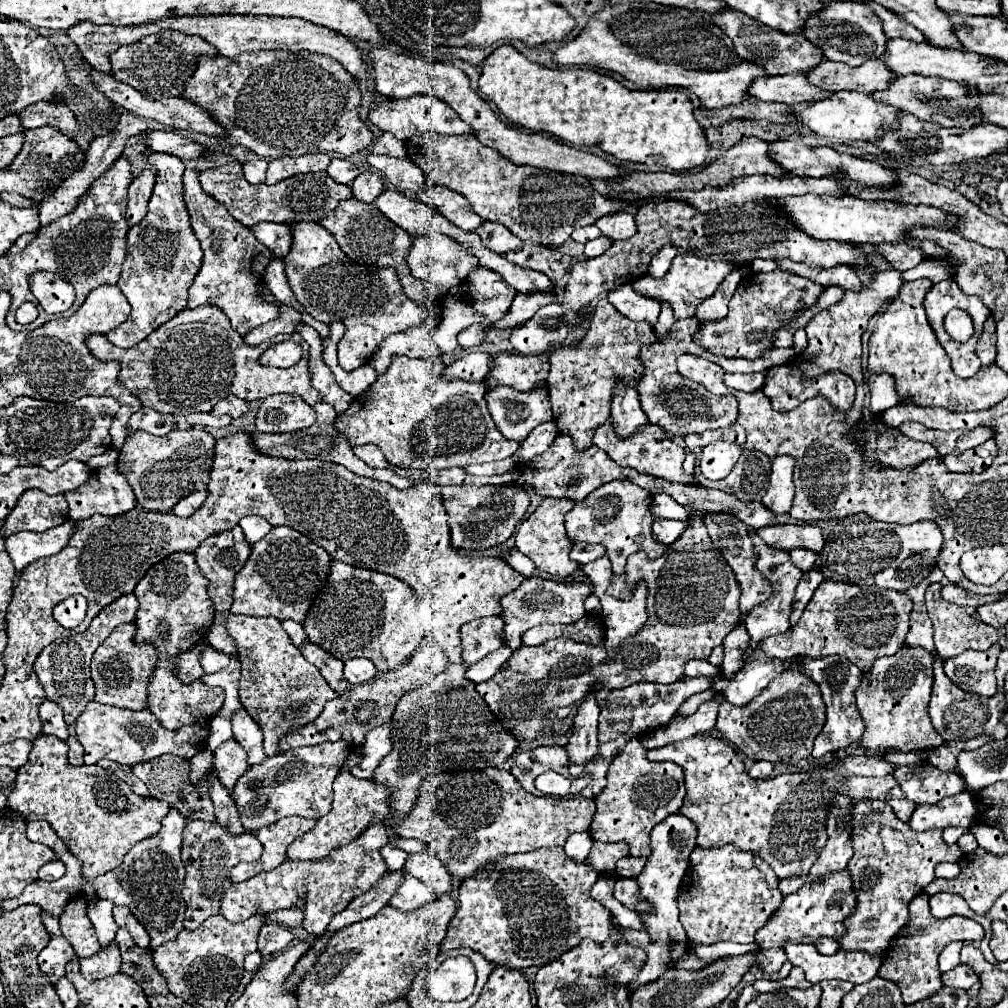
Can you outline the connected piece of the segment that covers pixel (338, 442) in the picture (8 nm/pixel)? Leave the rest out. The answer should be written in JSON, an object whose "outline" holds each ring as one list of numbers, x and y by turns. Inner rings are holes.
{"outline":[[318,402,316,406,312,406,314,412,318,414,318,420,306,428,306,430,300,430,300,432,292,432,292,434,284,434,284,444,282,444,282,434,258,434,254,432,252,434,252,442,254,446,264,452,264,454,270,454,270,456,280,456,280,458,288,458,288,460,304,460,304,458,318,458,318,460,328,460,328,462,334,462,334,464,342,464,346,466,350,472,358,474,358,476,366,476,366,478,374,478,374,480,380,480,380,482,388,482,392,484,394,488,408,488,412,484,410,478,404,478,404,476,398,476,396,472,392,470,380,470,380,468,370,468,366,462,362,462,360,458,354,456,352,452,352,444,346,440,346,436,342,436,330,418,336,418,336,412,332,406,328,406,326,402]]}

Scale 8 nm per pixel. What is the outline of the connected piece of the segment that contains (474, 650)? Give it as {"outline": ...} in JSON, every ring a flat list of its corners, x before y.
{"outline":[[500,614,472,620,460,630,462,636,462,658,464,664,470,666,476,660,484,658,488,652,496,650,502,646,502,636,504,636,504,620]]}

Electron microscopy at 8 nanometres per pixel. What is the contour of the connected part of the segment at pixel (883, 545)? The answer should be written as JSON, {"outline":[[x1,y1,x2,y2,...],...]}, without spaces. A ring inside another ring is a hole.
{"outline":[[866,514,848,516,842,520,818,522,824,534,824,550,820,552,820,570,826,580,836,580,856,586,880,586,882,590,906,592,930,576,932,566,942,550,942,532,936,522,916,522,908,526,886,524,872,520]]}

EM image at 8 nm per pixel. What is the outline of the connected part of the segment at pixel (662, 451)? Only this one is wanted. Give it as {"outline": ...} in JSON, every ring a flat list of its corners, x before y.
{"outline":[[608,416,608,422,604,426,596,428,594,444,598,444,598,448,606,450,608,456,614,458,620,466,630,466,642,474,654,474,654,476,666,478,670,482,698,482,694,476,686,476,682,472,682,462,684,462,684,452,680,452,682,446,678,446,670,438,662,438,662,436,666,436,666,432,660,430,660,426,644,424,644,426,640,426,640,430,636,434,630,434,628,438,620,438,614,432,612,416]]}

